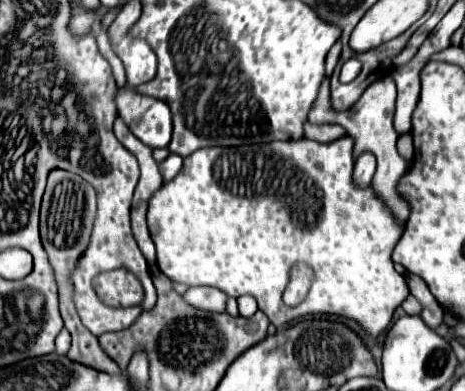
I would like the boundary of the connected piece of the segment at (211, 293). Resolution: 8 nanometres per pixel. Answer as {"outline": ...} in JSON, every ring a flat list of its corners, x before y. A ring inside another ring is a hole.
{"outline":[[197,286,197,288,189,288,189,292,185,294,185,300,189,300,189,304,197,308,205,308,211,312,225,312,227,296,217,288]]}

